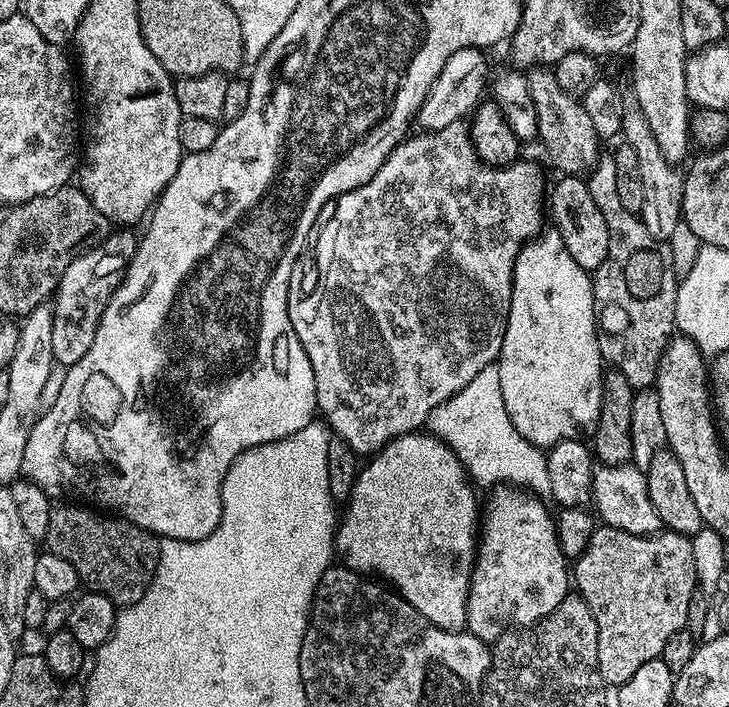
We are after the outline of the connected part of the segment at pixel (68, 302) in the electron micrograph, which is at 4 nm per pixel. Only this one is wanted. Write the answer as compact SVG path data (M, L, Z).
M112 230L97 248L91 248L86 254L74 258L62 274L54 293L53 361L62 368L76 364L89 352L94 335L98 334L98 322L102 310L110 302L114 290L122 282L126 270L136 253L137 233L132 230Z

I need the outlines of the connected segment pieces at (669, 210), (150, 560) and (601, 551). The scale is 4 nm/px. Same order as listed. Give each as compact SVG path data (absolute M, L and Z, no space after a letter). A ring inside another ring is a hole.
M628 106L623 109L623 118L620 126L623 143L632 147L638 156L638 170L642 174L643 198L640 221L650 230L654 238L668 242L678 226L682 217L682 190L684 178L679 167L666 162L662 150L658 150L658 142L654 142L654 134L650 134L650 126L646 126L646 118L640 113L639 108Z
M88 506L80 507L84 508L53 507L50 530L46 530L43 541L47 551L58 558L66 558L87 591L106 594L106 598L117 606L138 602L142 594L146 594L156 573L160 561L160 540L148 529L140 528L129 520Z
M597 527L586 550L574 562L575 591L590 606L598 622L598 670L605 685L626 682L645 662L659 660L670 634L685 631L690 598L698 591L692 541L680 532L661 531L653 536L635 536L620 529Z

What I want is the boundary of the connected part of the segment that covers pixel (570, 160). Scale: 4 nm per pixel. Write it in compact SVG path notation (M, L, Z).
M537 66L527 73L528 90L530 92L530 102L534 104L534 114L538 122L536 131L539 143L544 143L544 148L548 151L548 158L553 166L557 168L557 173L566 176L580 176L591 172L596 165L598 155L601 153L602 141L594 134L594 126L590 123L590 118L586 115L583 103L577 97L566 94L562 86L558 86L558 78L555 71L544 66Z

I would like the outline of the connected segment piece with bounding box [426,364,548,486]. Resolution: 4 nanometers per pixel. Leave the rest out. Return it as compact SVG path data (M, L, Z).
M496 364L486 366L470 386L434 409L428 415L426 428L431 435L450 446L473 485L526 486L522 484L543 485L547 481L545 453L522 438L506 414Z

